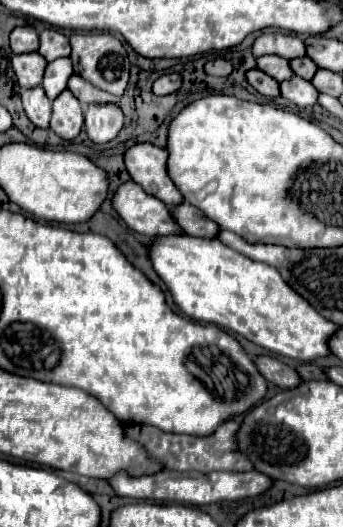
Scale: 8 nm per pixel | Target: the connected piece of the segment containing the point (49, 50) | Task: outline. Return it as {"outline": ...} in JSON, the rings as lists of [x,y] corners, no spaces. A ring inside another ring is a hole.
{"outline":[[[47,28],[41,32],[41,48],[39,48],[39,54],[51,62],[51,60],[57,60],[57,58],[63,58],[63,56],[69,56],[71,54],[71,46],[69,46],[69,38],[63,36],[61,32],[53,30],[53,28]]]}

